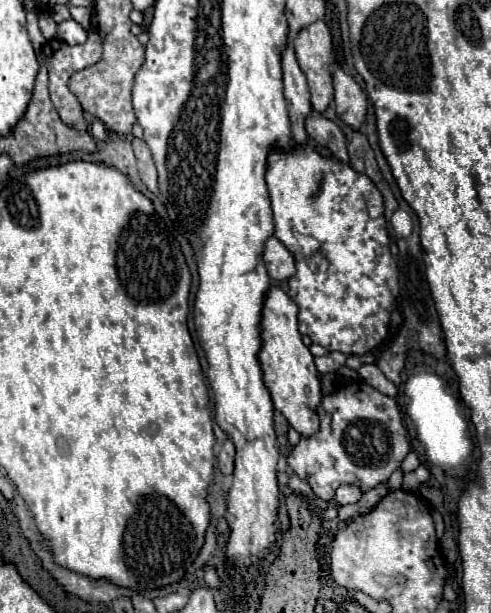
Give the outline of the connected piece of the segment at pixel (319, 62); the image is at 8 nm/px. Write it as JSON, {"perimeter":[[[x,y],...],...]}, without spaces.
{"perimeter":[[[317,20],[305,26],[293,38],[293,48],[309,84],[311,106],[315,112],[325,112],[329,100],[333,98],[333,86],[331,86],[333,46],[327,24],[323,20]]]}

